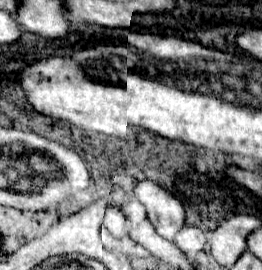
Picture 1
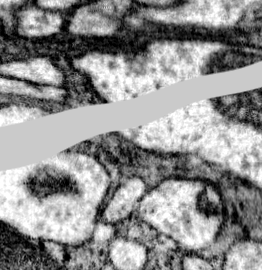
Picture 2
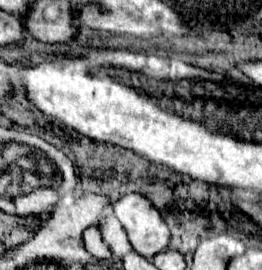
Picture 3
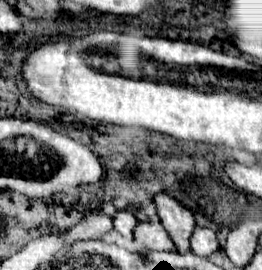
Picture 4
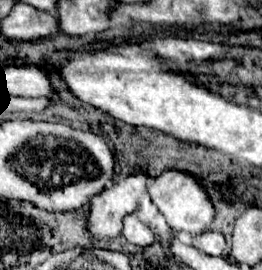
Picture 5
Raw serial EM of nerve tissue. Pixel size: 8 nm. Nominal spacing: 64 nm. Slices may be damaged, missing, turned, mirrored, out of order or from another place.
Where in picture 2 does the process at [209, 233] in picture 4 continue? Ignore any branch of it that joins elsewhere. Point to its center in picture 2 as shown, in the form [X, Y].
[193, 266]

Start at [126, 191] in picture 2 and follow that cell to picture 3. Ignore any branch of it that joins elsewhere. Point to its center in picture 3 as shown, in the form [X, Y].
[61, 239]

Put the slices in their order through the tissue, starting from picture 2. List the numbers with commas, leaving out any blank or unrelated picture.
2, 5, 3, 1, 4

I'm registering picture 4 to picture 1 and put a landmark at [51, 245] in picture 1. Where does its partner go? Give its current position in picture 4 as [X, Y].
[69, 236]

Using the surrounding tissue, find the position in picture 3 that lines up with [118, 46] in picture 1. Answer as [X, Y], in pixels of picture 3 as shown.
[109, 49]

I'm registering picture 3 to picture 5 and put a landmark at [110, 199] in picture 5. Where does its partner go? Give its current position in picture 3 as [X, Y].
[75, 213]

